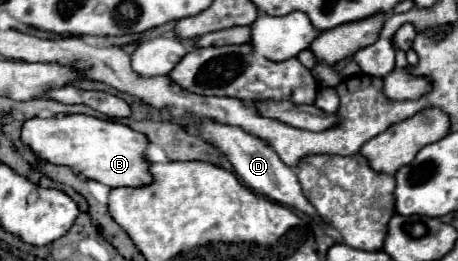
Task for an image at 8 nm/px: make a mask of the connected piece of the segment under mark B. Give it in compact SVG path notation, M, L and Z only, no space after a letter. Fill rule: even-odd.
M84 114L56 116L50 120L32 118L24 122L22 142L30 146L32 152L42 160L70 166L72 170L80 170L80 174L84 174L86 178L98 180L112 188L142 188L152 182L150 162L146 160L148 138L132 130L130 126L114 120L100 120Z

